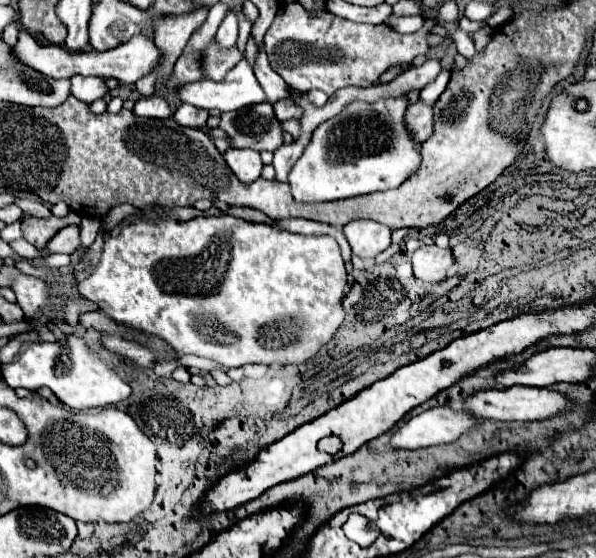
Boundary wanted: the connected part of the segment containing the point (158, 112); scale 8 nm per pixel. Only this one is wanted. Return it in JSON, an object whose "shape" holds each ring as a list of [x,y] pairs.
{"shape":[[[156,95],[140,97],[132,111],[136,115],[140,115],[140,117],[152,117],[152,119],[168,119],[168,117],[172,117],[172,111],[170,111],[166,99],[156,97]]]}

